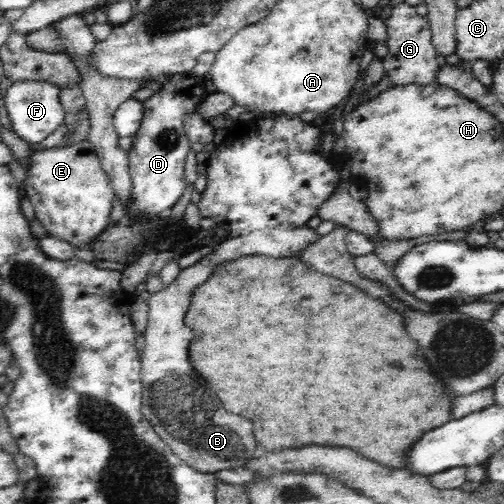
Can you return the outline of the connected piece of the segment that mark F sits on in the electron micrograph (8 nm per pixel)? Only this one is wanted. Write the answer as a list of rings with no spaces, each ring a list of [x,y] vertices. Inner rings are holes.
[[[18,80],[4,92],[4,107],[12,121],[13,132],[30,144],[41,144],[45,138],[65,124],[66,113],[60,101],[61,89],[44,80]]]

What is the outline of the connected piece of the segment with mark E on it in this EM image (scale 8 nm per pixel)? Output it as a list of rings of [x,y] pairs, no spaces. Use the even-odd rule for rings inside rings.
[[[88,140],[34,151],[26,171],[25,194],[48,236],[68,241],[81,253],[109,228],[115,192],[108,175],[102,170],[94,146]]]

